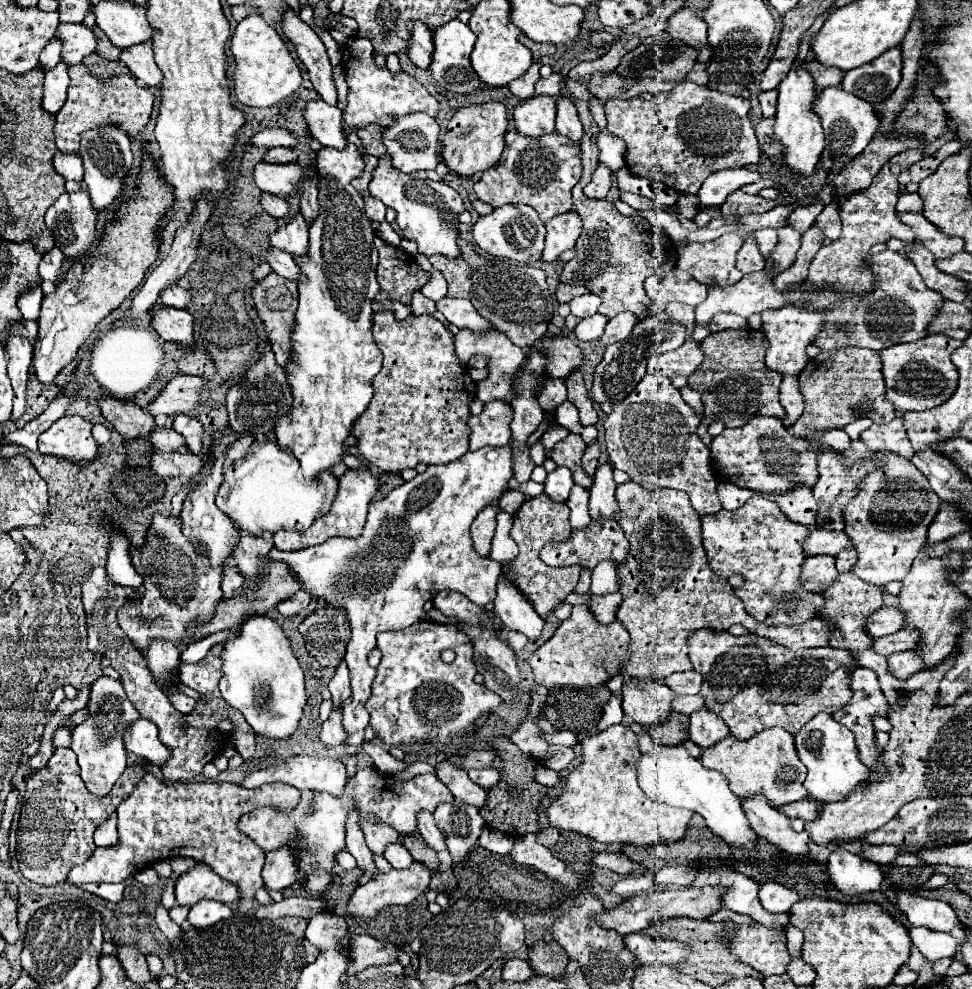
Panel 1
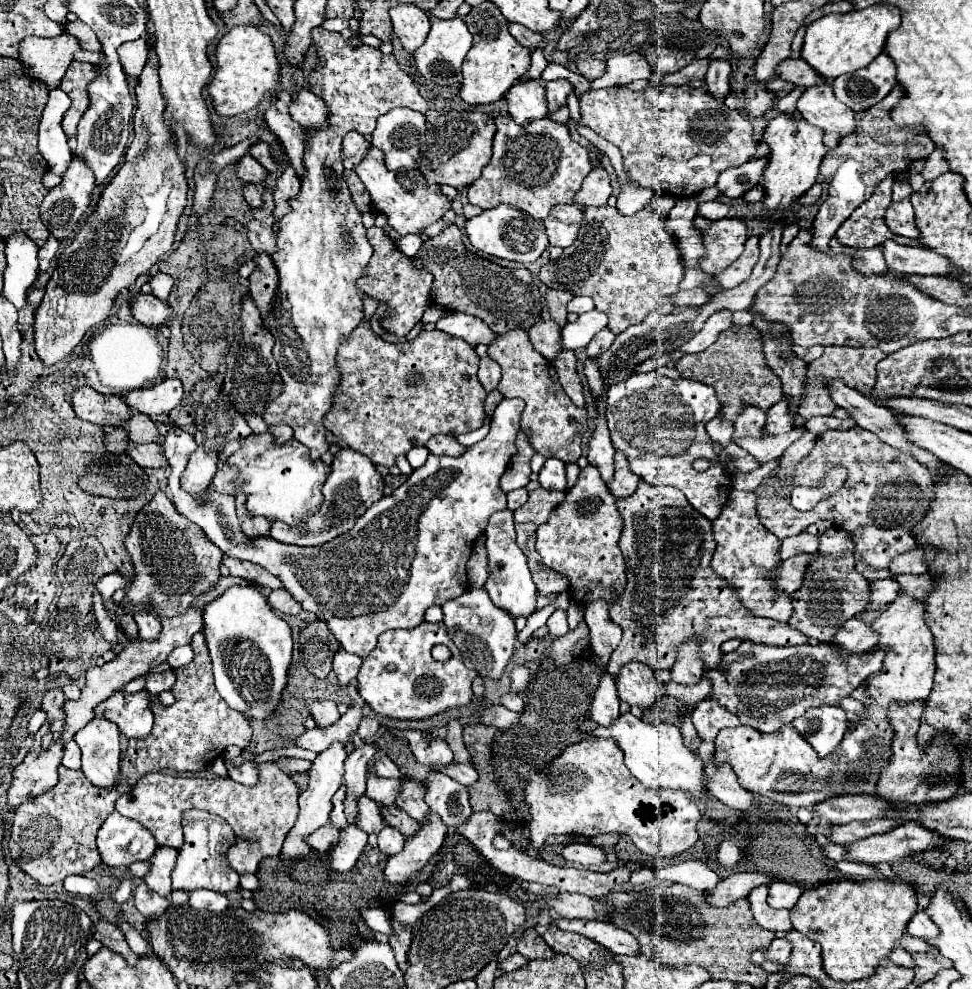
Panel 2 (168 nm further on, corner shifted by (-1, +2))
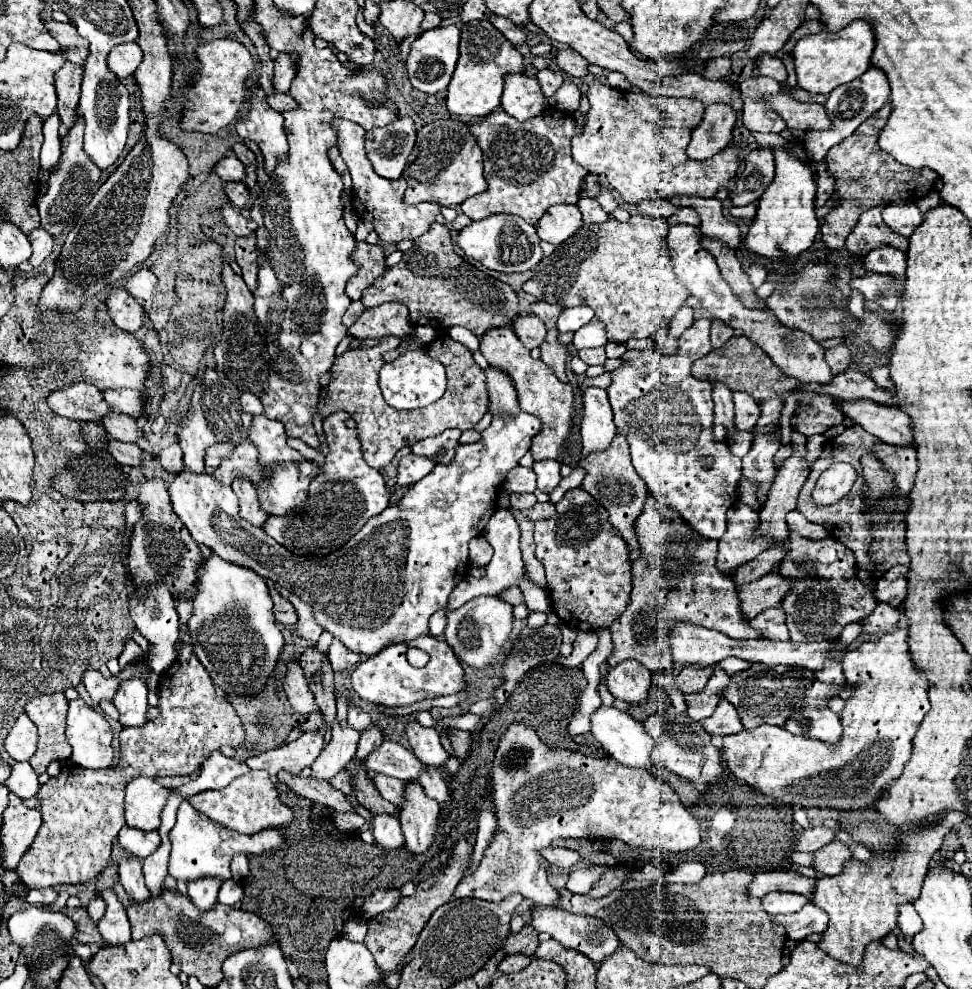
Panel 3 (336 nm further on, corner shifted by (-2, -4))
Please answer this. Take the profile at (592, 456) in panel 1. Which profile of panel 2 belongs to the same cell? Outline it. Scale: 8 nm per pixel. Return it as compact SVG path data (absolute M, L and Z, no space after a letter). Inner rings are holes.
M595 466L581 468L577 484L565 500L551 512L549 520L537 528L537 552L543 564L571 580L573 600L589 604L597 598L611 602L625 588L625 560L619 550L623 520L615 506L615 496L607 490Z

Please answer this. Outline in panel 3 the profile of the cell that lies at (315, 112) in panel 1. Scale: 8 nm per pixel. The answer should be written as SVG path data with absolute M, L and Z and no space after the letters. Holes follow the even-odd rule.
M270 94L266 96L266 102L270 108L274 108L276 112L282 112L282 110L290 110L290 108L296 108L296 102L290 94Z

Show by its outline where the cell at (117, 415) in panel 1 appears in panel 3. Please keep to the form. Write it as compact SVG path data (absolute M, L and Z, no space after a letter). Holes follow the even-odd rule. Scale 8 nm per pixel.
M76 382L54 390L46 402L58 416L66 416L78 422L98 422L110 410L102 392L88 382Z

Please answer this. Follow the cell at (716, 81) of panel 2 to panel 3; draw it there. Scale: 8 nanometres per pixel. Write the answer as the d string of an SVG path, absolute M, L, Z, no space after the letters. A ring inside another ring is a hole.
M710 104L704 112L704 120L692 132L692 140L686 148L690 160L704 162L724 150L732 140L732 128L736 124L736 112L726 104Z

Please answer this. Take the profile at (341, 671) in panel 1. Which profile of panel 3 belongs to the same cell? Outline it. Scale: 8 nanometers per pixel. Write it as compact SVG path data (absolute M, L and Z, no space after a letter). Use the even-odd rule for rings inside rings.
M332 640L330 650L328 650L328 660L330 660L330 664L332 664L334 670L352 668L354 664L358 664L360 658L362 658L360 654L348 652L348 648L344 648L344 644L340 644L340 640Z

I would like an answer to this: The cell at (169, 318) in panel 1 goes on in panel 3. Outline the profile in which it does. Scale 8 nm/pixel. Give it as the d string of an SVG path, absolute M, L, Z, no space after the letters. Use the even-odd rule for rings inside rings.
M112 288L106 296L106 306L110 320L126 330L126 332L136 332L142 326L144 318L144 308L138 304L134 296L128 296L124 288Z

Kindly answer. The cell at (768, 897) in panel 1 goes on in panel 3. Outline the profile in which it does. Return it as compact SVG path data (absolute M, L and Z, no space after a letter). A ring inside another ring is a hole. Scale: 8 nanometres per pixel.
M770 892L762 898L762 906L770 914L792 914L798 912L808 902L806 896L792 892Z

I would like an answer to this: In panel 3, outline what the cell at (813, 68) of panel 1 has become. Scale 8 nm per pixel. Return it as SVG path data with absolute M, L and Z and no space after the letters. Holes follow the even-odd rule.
M762 54L758 60L756 60L756 70L760 76L768 76L768 78L774 78L778 80L780 84L786 82L786 68L782 64L782 60L778 56L770 56L770 54Z

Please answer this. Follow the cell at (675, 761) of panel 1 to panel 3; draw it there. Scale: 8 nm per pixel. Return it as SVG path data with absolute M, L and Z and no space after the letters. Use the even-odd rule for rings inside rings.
M602 706L590 716L590 722L592 722L592 728L590 728L592 736L620 764L626 764L632 768L646 768L646 770L650 770L654 766L654 762L650 758L650 754L654 750L654 740L652 740L652 736L648 736L648 732L644 732L644 726L640 722L636 722L630 714L614 708L614 706Z

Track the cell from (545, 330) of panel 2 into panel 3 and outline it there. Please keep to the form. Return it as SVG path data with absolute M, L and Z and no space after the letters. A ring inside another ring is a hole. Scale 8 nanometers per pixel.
M526 314L526 316L518 316L512 322L512 330L514 334L520 338L520 342L532 350L538 348L546 336L546 328L542 324L542 320L538 320L534 314Z

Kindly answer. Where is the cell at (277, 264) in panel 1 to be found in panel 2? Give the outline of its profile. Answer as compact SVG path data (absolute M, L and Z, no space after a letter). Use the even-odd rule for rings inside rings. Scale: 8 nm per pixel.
M257 220L249 222L249 242L255 248L255 252L275 254L275 242L277 242L275 232Z

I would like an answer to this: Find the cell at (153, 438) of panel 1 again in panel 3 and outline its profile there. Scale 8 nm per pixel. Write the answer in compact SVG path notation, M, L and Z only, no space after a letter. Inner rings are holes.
M110 410L108 416L104 416L102 426L110 438L120 442L136 442L142 436L142 430L138 428L138 422L134 418L118 414L114 410Z

